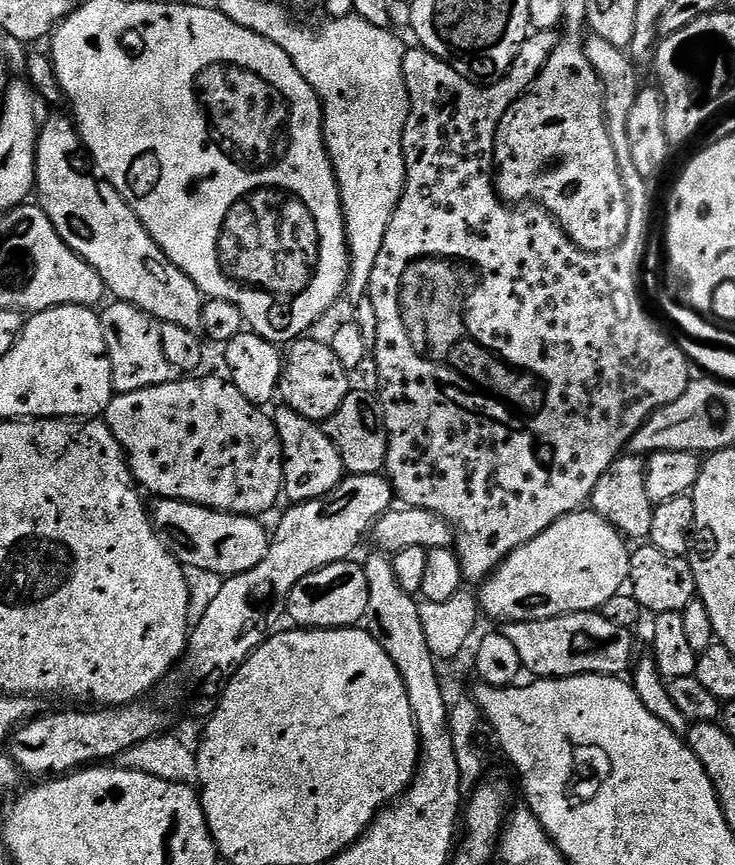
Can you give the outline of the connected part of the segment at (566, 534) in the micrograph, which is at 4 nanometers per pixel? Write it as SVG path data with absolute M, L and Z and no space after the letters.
M591 510L572 512L564 516L550 530L538 534L526 546L514 551L500 567L483 581L484 588L478 592L478 604L492 620L504 624L514 622L538 622L546 618L558 618L575 612L599 612L610 598L625 591L632 574L632 552L629 541L610 522Z

